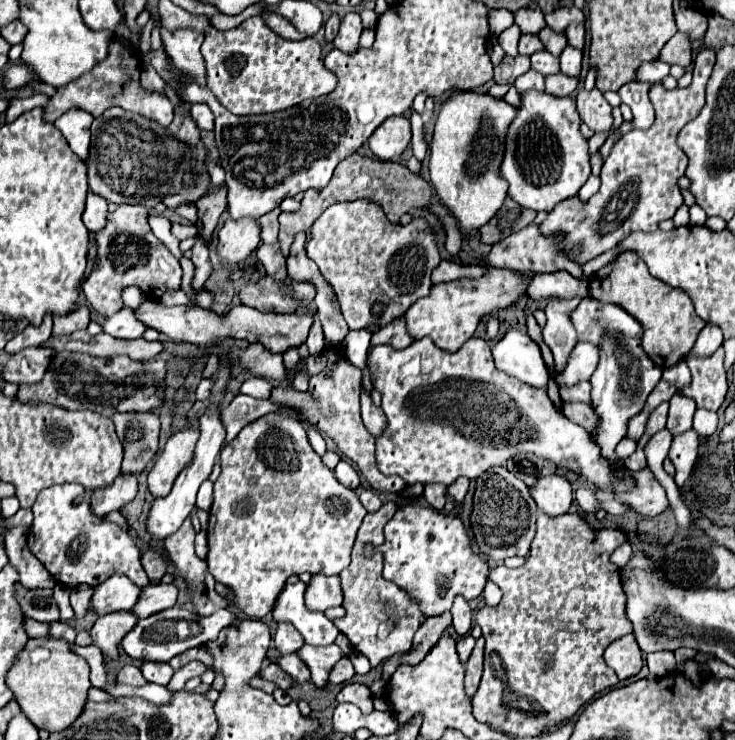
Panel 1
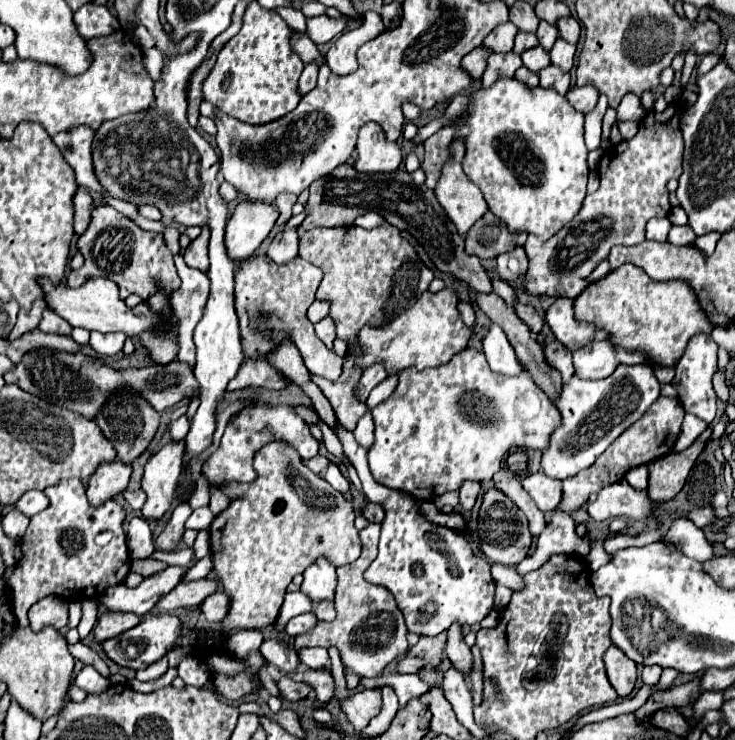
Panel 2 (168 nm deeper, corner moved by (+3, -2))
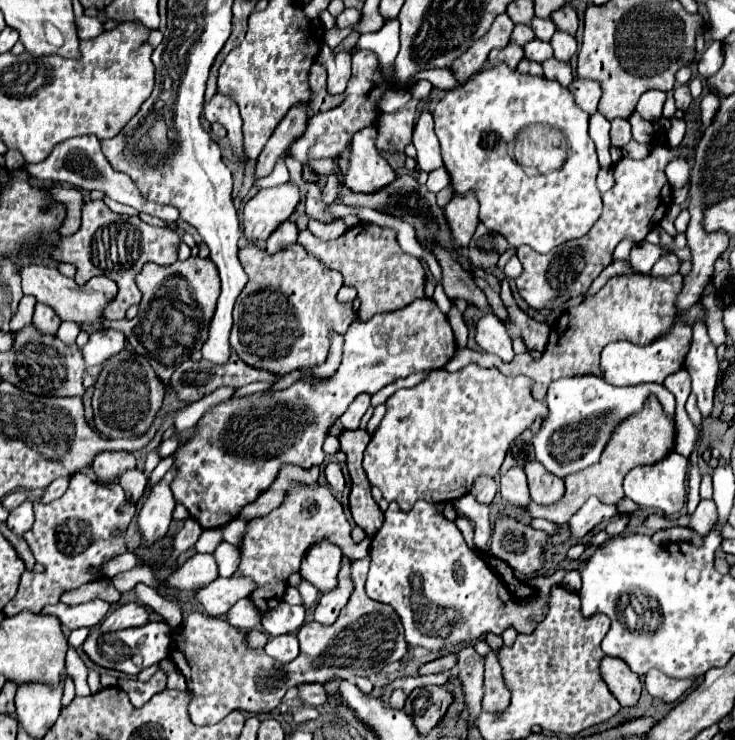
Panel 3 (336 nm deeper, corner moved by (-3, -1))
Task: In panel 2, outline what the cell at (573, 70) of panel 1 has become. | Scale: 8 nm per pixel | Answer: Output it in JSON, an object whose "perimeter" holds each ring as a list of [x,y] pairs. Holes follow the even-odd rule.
{"perimeter":[[[556,39],[552,51],[550,51],[550,57],[552,57],[552,65],[560,67],[562,71],[570,73],[572,69],[572,59],[574,59],[574,51],[576,47],[564,39]]]}

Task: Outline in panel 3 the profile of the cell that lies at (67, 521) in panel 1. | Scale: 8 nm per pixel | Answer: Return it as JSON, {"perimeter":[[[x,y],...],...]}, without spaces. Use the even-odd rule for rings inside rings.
{"perimeter":[[[84,472],[72,476],[66,494],[52,504],[34,502],[34,526],[22,536],[36,562],[46,570],[42,574],[24,572],[20,580],[20,588],[16,596],[4,606],[6,616],[14,616],[20,610],[40,612],[48,604],[56,604],[58,596],[66,590],[78,588],[90,580],[86,574],[88,568],[98,568],[110,558],[124,554],[124,532],[136,514],[136,506],[126,498],[122,486],[118,482],[100,484],[90,480]],[[120,528],[120,536],[112,536],[112,530]]]}

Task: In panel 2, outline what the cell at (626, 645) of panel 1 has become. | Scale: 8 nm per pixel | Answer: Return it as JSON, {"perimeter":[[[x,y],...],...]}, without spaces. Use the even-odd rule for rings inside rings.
{"perimeter":[[[612,645],[604,653],[604,663],[606,663],[608,679],[614,685],[616,693],[620,697],[630,695],[630,691],[634,689],[634,683],[636,683],[636,665],[634,665],[634,661],[630,661],[630,657],[626,657],[626,653],[622,653],[616,645]]]}

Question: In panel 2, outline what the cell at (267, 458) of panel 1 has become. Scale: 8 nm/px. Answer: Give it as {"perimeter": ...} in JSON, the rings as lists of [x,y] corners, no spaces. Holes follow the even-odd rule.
{"perimeter":[[[270,441],[270,445],[264,445],[262,449],[258,449],[258,453],[254,455],[254,469],[258,473],[258,477],[252,481],[252,483],[238,483],[238,481],[228,481],[226,485],[220,485],[220,491],[224,491],[230,499],[228,507],[216,515],[216,519],[212,521],[210,525],[210,551],[212,551],[212,563],[214,563],[214,575],[216,575],[216,581],[218,585],[222,585],[224,593],[228,595],[230,599],[230,607],[228,607],[228,613],[226,617],[220,621],[220,631],[224,633],[230,633],[234,629],[262,629],[262,627],[268,627],[268,625],[274,625],[276,617],[278,617],[278,611],[280,611],[280,605],[284,601],[284,593],[286,593],[286,587],[288,583],[292,581],[294,575],[298,573],[304,573],[306,567],[310,567],[318,557],[326,557],[334,567],[340,567],[340,565],[348,565],[352,561],[356,561],[360,557],[360,537],[358,537],[358,529],[354,527],[354,507],[352,507],[352,501],[346,499],[342,493],[338,493],[334,487],[330,487],[320,475],[312,473],[304,461],[298,457],[298,451],[292,447],[292,445],[286,445],[286,441]]]}

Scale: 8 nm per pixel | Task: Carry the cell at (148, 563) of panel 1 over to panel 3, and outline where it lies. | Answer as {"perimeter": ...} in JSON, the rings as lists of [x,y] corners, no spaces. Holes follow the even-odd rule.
{"perimeter":[[[189,517],[185,522],[183,529],[175,536],[173,555],[172,558],[168,560],[168,564],[174,562],[176,556],[179,556],[182,552],[186,551],[190,546],[194,546],[203,531],[198,522],[193,518]]]}

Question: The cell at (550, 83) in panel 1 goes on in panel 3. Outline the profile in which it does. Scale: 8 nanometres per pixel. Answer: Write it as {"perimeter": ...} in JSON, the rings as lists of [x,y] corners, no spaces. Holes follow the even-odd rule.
{"perimeter":[[[548,58],[548,60],[542,62],[542,68],[544,68],[544,76],[546,76],[548,80],[556,80],[556,82],[560,82],[564,88],[574,80],[572,68],[570,68],[568,62],[560,62],[560,60],[556,60],[556,58]]]}

